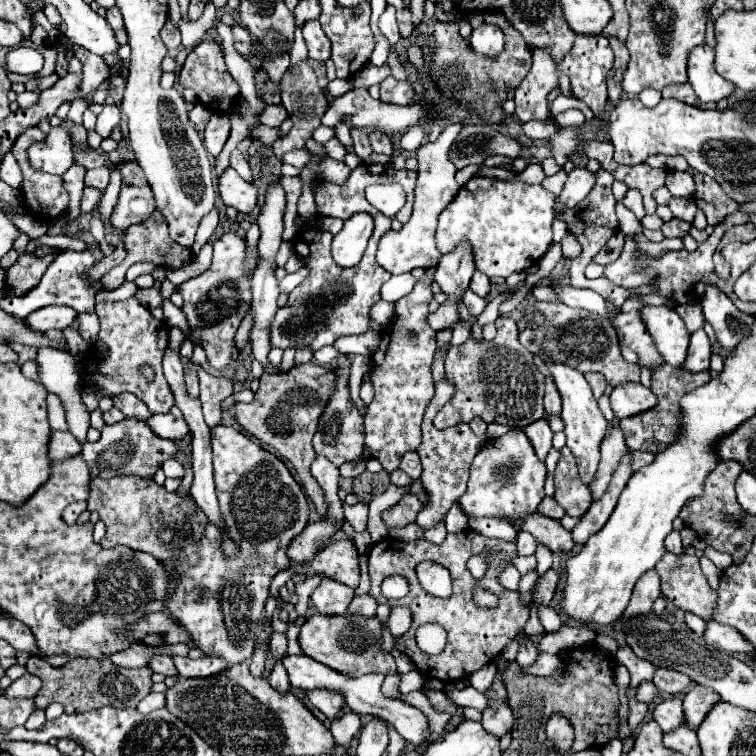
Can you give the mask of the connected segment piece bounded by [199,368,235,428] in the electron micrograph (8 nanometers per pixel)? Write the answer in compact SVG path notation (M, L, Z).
M199 368L199 382L201 382L201 404L203 404L203 414L205 414L205 422L209 428L215 428L221 424L221 410L219 410L219 402L225 396L233 394L233 378L217 378L207 374L205 370Z

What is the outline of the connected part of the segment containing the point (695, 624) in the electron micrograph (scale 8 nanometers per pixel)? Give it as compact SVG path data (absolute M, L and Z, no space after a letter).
M685 612L685 624L695 632L695 634L703 634L703 628L705 628L705 620L703 618L699 618L699 616L695 616L695 614L689 614L689 612Z

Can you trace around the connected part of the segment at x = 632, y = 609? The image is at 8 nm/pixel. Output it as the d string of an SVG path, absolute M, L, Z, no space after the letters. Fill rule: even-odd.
M651 570L651 572L647 572L645 578L635 586L635 592L633 592L633 598L631 598L631 602L629 602L629 608L623 612L623 620L649 614L653 602L655 602L659 596L661 596L661 592L659 592L659 576L657 576L655 570Z

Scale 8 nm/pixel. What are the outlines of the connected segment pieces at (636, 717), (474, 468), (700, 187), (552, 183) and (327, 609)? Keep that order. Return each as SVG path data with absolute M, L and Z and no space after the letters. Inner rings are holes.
M629 690L629 726L631 726L631 732L635 732L635 728L645 718L645 714L647 714L647 704L645 702L637 702L635 700L635 692Z
M509 432L499 438L491 438L477 452L471 464L471 476L467 491L458 500L462 510L469 518L501 518L519 524L523 516L537 510L545 482L545 464L535 456L531 442L523 432Z
M703 174L695 176L695 198L697 198L697 206L707 214L707 220L711 226L715 226L723 216L733 214L738 211L738 203L730 198L723 190L717 188L715 180L709 180Z
M562 169L559 174L545 178L541 184L543 184L547 190L551 190L553 194L559 194L559 192L561 192L561 188L563 188L563 184L565 184L565 178L567 178L567 174L565 174Z
M321 580L321 584L311 594L311 600L321 614L335 616L335 614L345 614L347 606L353 600L353 594L355 592L345 584L339 584L335 580Z

